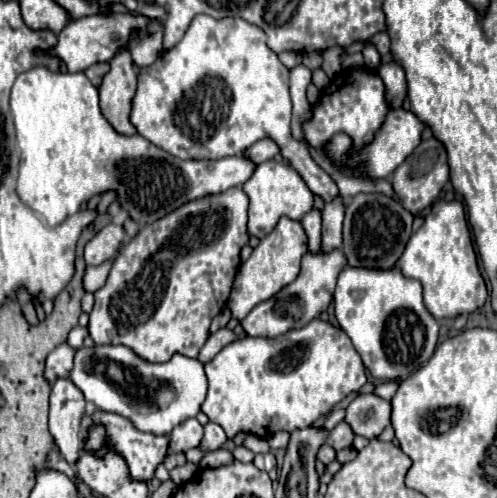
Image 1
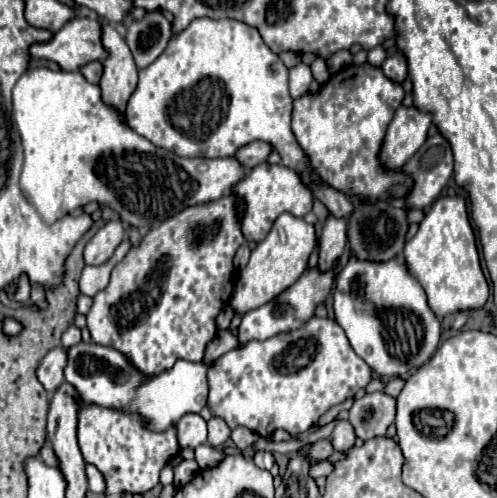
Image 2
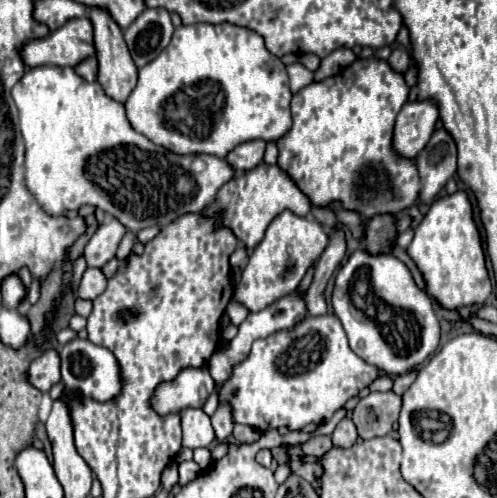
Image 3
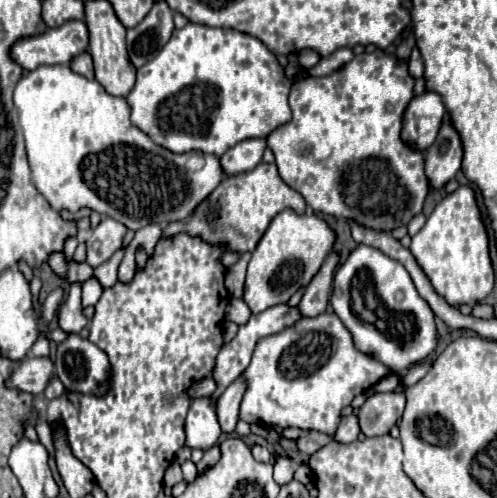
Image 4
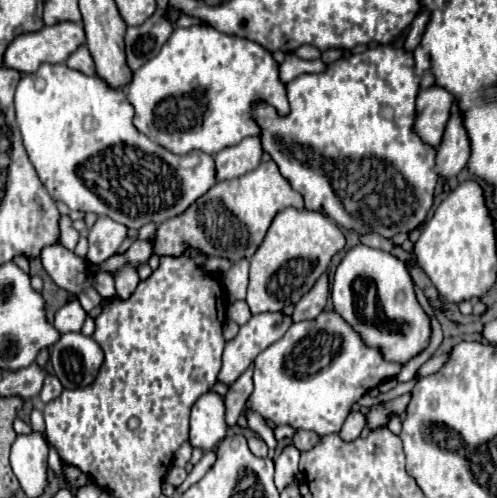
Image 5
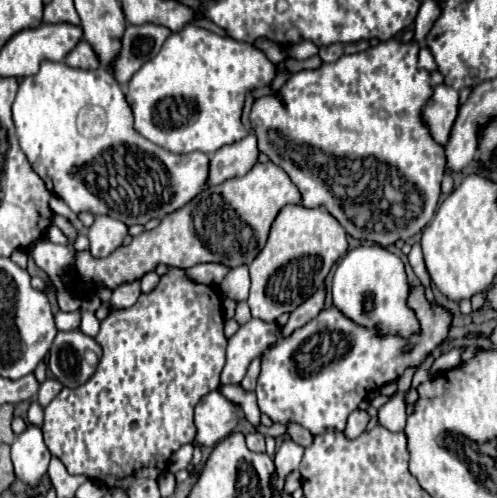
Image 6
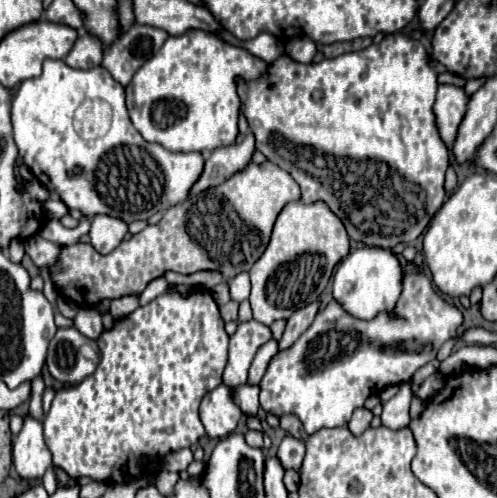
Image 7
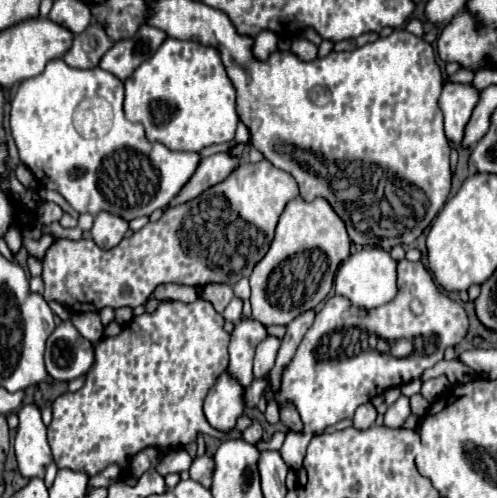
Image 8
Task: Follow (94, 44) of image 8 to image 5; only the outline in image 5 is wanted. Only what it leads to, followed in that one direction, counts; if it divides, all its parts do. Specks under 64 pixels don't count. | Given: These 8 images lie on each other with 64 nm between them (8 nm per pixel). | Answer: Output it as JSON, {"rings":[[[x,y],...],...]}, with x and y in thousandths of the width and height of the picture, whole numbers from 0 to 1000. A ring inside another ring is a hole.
{"rings":[[[161,92],[149,108],[141,108],[141,116],[133,120],[133,129],[145,141],[157,141],[157,145],[165,145],[173,153],[189,149],[189,120],[185,120],[185,112],[181,112],[181,104],[177,104],[173,92]]]}

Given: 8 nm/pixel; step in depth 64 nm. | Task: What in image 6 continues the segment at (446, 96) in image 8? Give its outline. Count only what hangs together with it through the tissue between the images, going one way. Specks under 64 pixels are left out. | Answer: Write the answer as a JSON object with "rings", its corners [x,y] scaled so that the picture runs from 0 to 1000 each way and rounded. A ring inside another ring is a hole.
{"rings":[[[897,169],[873,177],[869,193],[849,217],[849,245],[861,253],[865,273],[893,293],[901,285],[901,265],[918,241],[922,225],[922,185]]]}

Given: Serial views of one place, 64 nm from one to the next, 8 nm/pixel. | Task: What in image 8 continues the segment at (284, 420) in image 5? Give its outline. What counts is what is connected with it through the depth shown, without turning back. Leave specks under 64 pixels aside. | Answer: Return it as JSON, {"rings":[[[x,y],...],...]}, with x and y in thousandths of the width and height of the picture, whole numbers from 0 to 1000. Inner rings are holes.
{"rings":[[[805,522],[801,594],[781,610],[753,618],[748,627],[724,627],[720,618],[708,618],[708,610],[700,610],[700,602],[692,602],[688,594],[668,594],[644,622],[644,631],[636,631],[636,643],[616,667],[616,675],[608,679],[604,695],[596,699],[588,727],[567,739],[559,787],[539,775],[531,783],[531,799],[555,803],[559,811],[588,807],[612,847],[612,871],[644,871],[660,855],[708,839],[720,815],[744,807],[753,795],[765,795],[781,779],[809,775],[833,759],[845,759],[857,739],[873,735],[893,719],[893,703],[901,695],[918,695],[938,675],[938,663],[942,663],[942,635],[934,618],[881,582],[853,530]],[[809,679],[825,683],[833,699],[821,715],[797,719],[785,707],[785,691]]]}

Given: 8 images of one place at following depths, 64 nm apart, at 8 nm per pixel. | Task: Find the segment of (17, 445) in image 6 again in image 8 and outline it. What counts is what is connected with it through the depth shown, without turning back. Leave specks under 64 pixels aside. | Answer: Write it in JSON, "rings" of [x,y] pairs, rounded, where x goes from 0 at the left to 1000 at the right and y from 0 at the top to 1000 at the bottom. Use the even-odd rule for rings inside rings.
{"rings":[[[52,811],[36,827],[36,839],[40,851],[28,884],[36,944],[48,960],[89,960],[93,936],[105,928],[105,908],[97,900],[80,823],[68,811]]]}

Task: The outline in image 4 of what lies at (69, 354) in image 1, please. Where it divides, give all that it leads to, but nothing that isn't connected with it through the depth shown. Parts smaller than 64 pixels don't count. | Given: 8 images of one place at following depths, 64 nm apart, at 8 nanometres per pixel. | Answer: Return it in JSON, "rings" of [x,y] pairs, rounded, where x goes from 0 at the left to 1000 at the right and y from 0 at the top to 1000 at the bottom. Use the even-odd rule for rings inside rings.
{"rings":[[[48,719],[36,739],[28,743],[28,755],[16,763],[16,775],[40,779],[48,787],[85,791],[109,755],[109,727],[93,719]]]}

